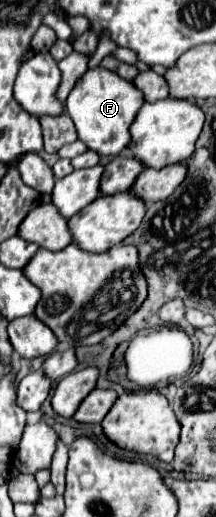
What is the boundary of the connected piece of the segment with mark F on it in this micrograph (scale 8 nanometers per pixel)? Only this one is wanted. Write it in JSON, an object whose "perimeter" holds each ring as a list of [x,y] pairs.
{"perimeter":[[[102,65],[88,69],[74,85],[66,99],[66,113],[72,117],[78,137],[100,155],[118,155],[130,143],[130,125],[134,123],[140,107],[144,105],[144,93],[136,89],[132,81],[122,79],[116,71]]]}

